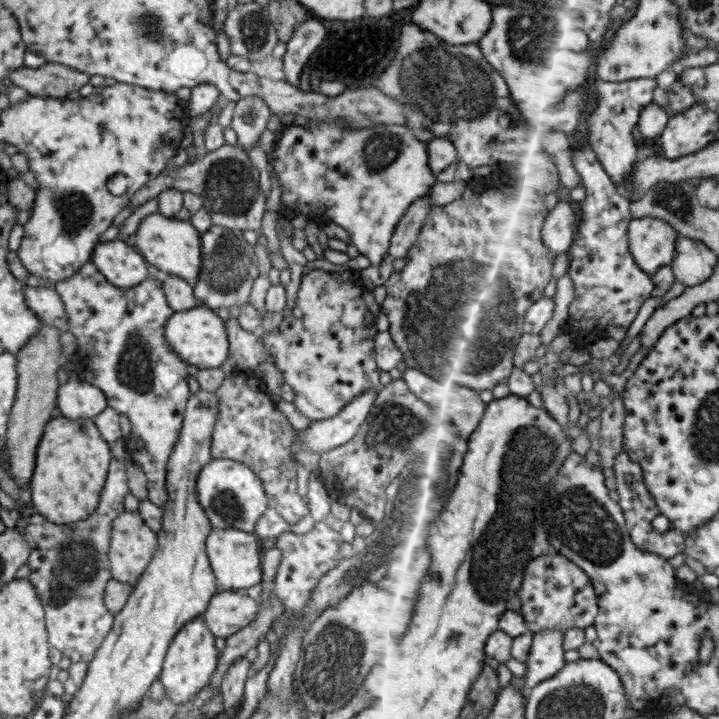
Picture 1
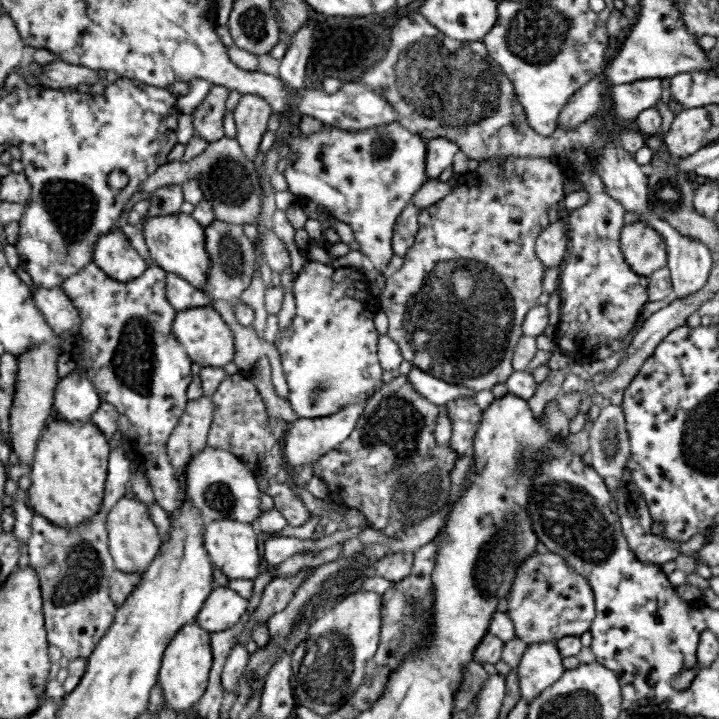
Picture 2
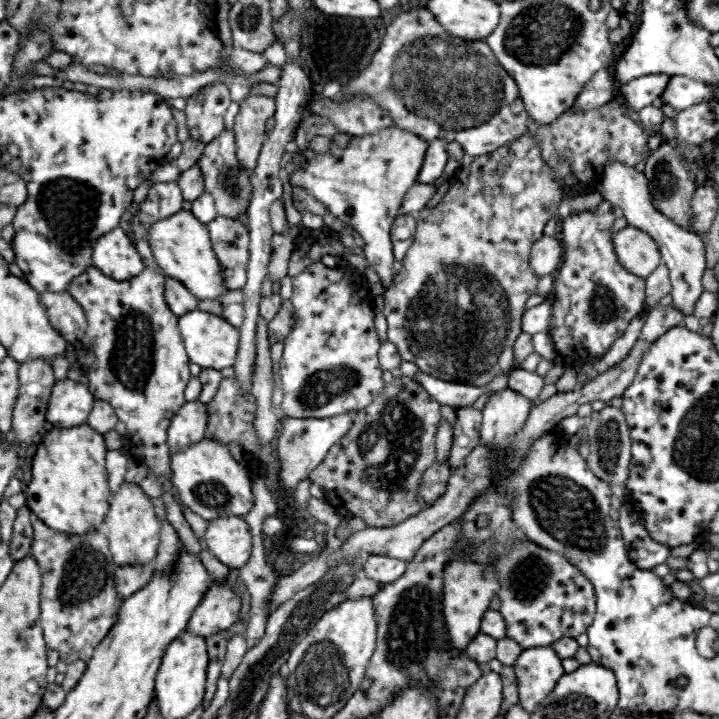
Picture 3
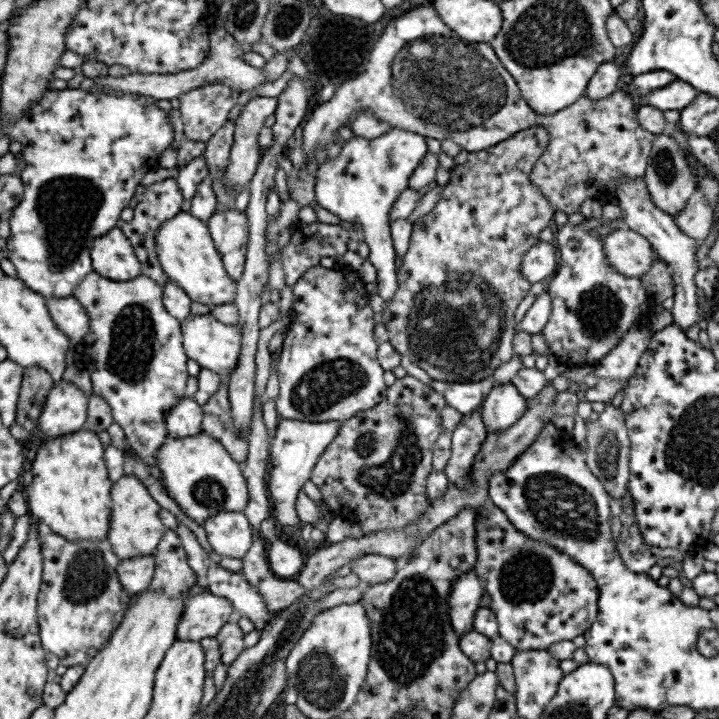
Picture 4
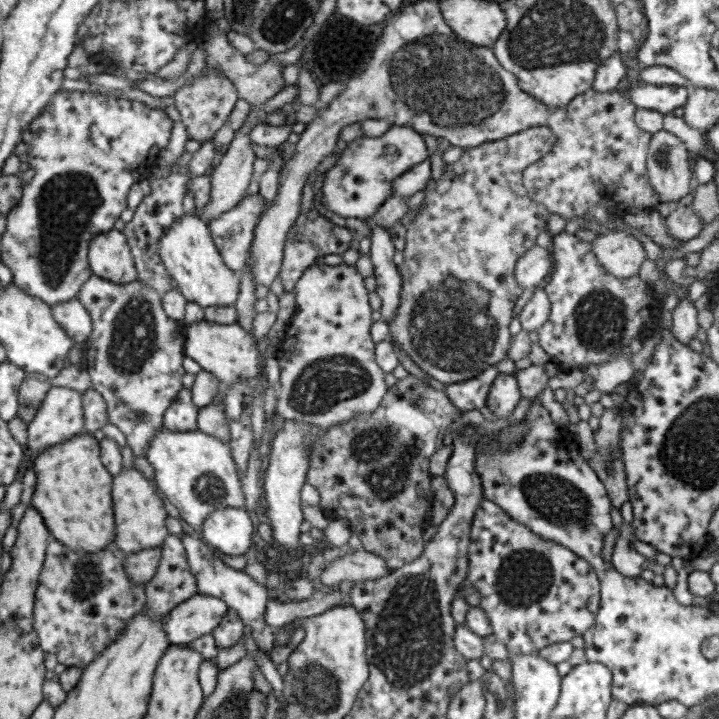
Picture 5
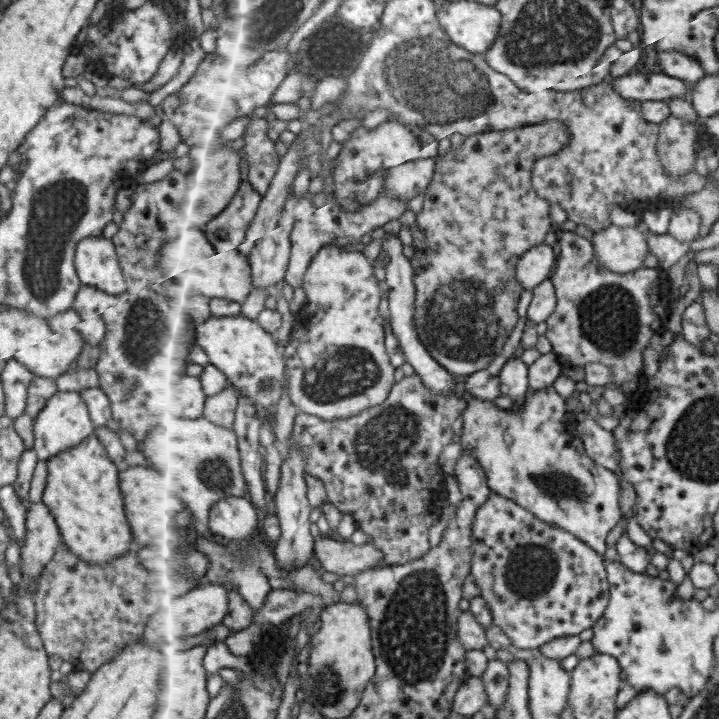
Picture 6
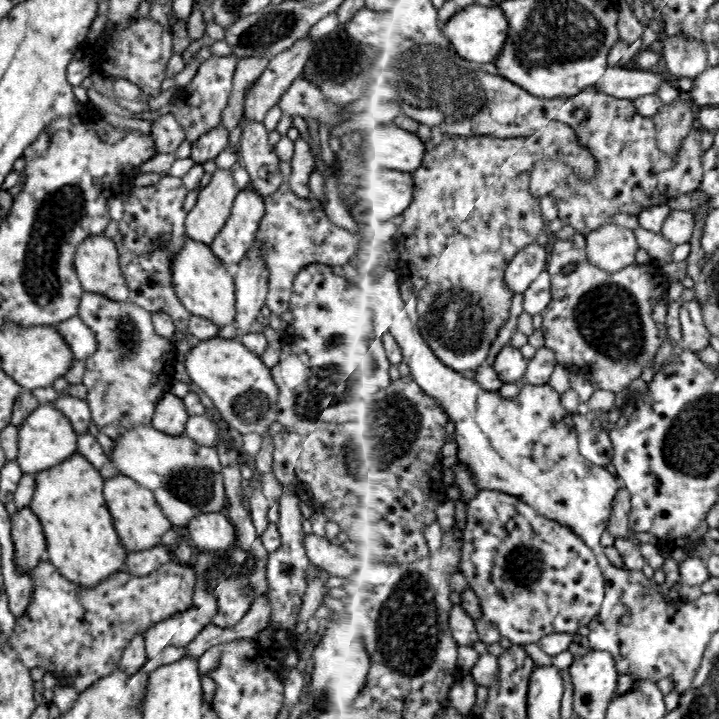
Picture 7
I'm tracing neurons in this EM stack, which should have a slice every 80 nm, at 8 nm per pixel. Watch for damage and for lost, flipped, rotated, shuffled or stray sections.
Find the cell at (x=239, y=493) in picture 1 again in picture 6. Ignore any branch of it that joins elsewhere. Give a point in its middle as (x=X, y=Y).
(x=201, y=462)

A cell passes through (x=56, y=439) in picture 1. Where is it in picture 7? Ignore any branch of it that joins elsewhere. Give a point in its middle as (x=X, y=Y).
(x=79, y=529)

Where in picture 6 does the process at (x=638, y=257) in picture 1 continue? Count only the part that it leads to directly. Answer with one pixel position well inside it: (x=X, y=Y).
(x=620, y=249)

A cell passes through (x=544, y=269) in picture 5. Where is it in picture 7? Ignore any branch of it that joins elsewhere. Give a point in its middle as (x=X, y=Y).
(x=527, y=264)

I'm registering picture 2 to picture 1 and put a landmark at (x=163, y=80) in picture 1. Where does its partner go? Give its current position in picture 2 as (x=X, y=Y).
(x=164, y=76)

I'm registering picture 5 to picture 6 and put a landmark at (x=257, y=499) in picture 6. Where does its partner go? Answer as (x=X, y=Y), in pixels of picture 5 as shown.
(x=248, y=507)

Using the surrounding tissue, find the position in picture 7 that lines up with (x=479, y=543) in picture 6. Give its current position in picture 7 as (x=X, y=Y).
(x=476, y=539)

